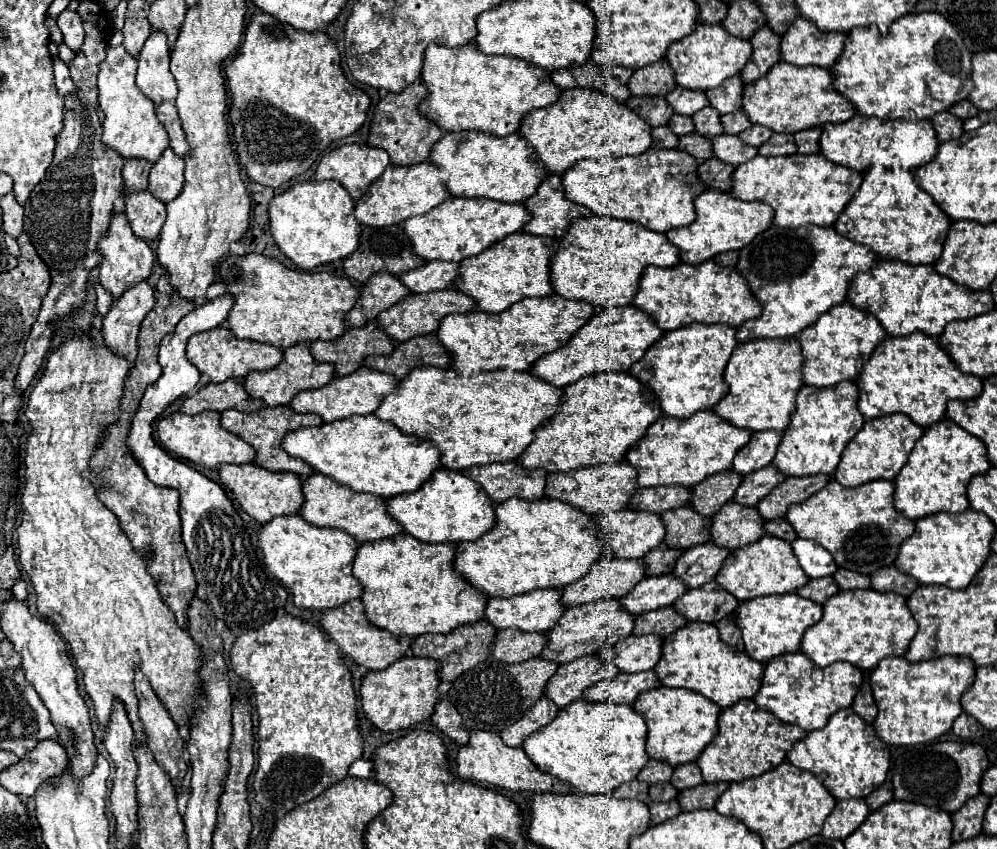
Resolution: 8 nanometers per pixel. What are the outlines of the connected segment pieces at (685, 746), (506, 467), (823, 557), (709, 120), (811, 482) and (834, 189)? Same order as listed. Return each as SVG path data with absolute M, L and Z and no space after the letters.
M669 686L641 692L641 696L633 704L633 710L641 714L647 724L647 754L653 760L667 762L673 768L685 762L693 762L701 754L701 750L717 734L717 716L721 712L717 704L693 690Z
M517 462L471 466L463 474L483 486L493 504L499 504L507 498L539 500L543 498L545 488L545 470L523 470Z
M795 538L791 542L791 548L793 548L803 572L809 578L831 576L837 570L837 564L835 564L833 556L825 548L821 548L817 542L813 542L813 540Z
M705 106L701 108L699 112L695 112L693 116L693 124L695 124L695 132L699 136L705 136L705 138L713 138L717 134L723 132L721 128L721 120L719 120L719 112L711 106Z
M825 474L803 476L803 478L785 478L777 488L773 488L773 492L769 492L769 496L765 496L757 504L757 510L765 520L783 518L791 504L807 500L811 494L819 492L829 480L831 480L831 476L825 476Z
M757 154L735 168L731 176L731 194L741 200L765 202L775 210L773 224L781 228L799 228L805 224L831 226L845 210L861 186L861 172L833 164L821 154L793 154L767 158Z

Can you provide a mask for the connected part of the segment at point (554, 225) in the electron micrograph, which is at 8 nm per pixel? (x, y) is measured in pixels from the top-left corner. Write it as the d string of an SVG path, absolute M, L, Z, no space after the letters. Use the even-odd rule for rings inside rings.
M559 174L545 176L533 198L523 200L523 206L531 212L531 220L523 226L523 230L527 234L551 238L559 238L569 228L571 220L591 214L585 206L565 198Z

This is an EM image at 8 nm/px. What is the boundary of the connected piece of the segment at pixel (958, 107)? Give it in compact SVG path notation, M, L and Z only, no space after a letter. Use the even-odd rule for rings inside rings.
M961 100L957 104L953 104L953 108L949 108L949 112L953 112L953 116L965 120L965 118L971 118L971 116L977 116L977 108L969 102L969 100Z

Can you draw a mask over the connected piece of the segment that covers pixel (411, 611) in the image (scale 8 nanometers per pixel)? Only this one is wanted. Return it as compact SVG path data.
M401 532L379 542L363 542L357 548L353 576L363 586L367 620L391 634L421 636L427 632L447 634L453 628L483 618L487 596L469 586L453 572L455 544L425 544Z

